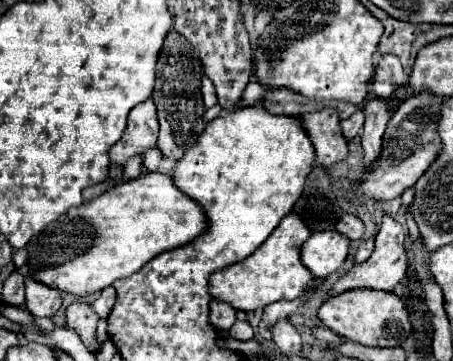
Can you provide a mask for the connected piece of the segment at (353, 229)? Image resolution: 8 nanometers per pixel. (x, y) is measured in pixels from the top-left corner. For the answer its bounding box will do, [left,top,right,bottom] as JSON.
[335,214,365,240]

